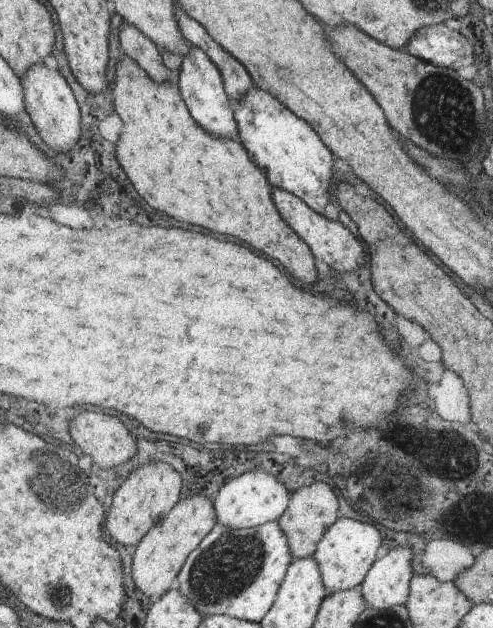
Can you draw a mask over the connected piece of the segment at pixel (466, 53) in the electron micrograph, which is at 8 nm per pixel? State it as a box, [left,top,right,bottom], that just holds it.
[402,25,473,71]

